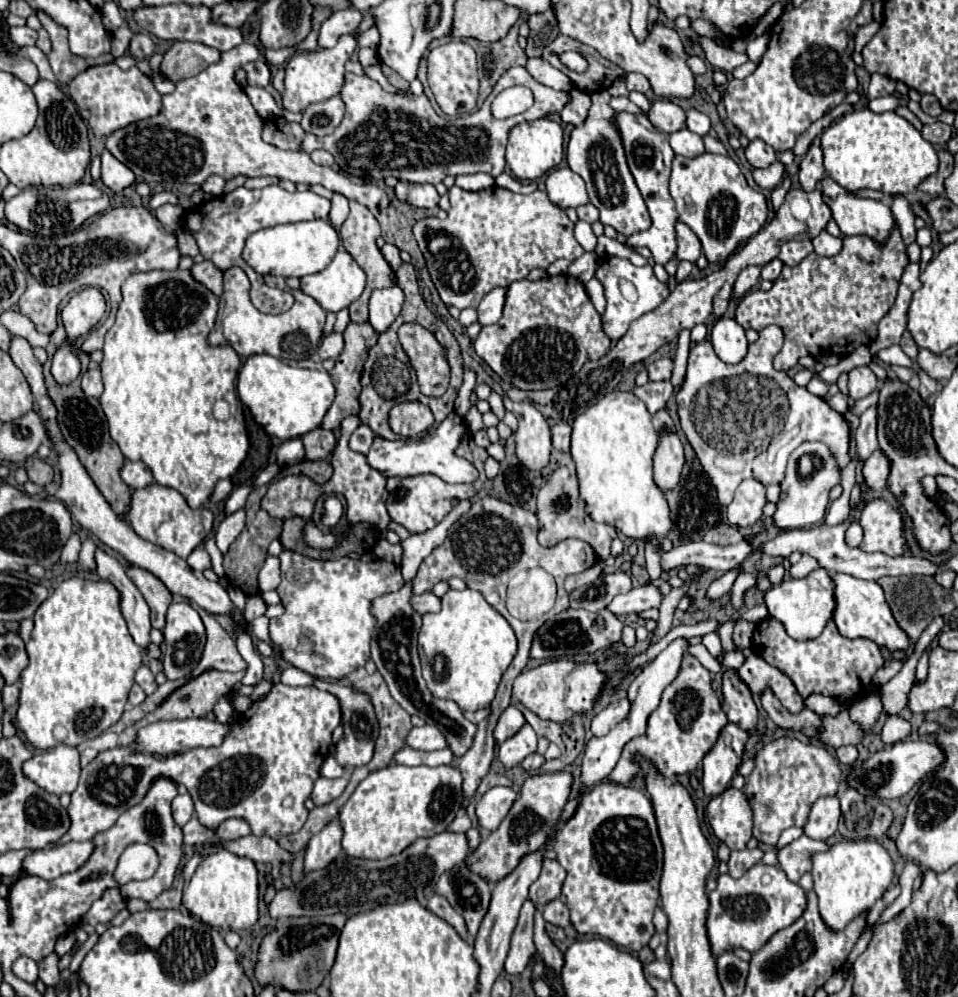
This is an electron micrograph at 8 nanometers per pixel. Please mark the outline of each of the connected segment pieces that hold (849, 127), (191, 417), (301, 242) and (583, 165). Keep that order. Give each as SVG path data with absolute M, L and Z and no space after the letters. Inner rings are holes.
M855 109L845 113L835 125L823 131L821 149L825 155L825 171L847 191L875 189L887 195L907 195L923 179L937 173L939 167L933 145L895 111L873 113L869 109Z
M189 271L135 273L123 285L123 301L115 325L105 335L105 357L101 363L105 391L99 401L109 423L111 439L127 459L143 461L159 485L179 491L193 509L203 507L211 499L217 481L231 477L250 448L243 407L235 389L241 359L229 345L207 345L217 309L219 299L199 285ZM217 399L225 399L231 405L231 417L227 421L213 417L213 403Z
M315 219L303 223L287 223L269 229L255 231L247 237L243 259L245 263L261 275L277 275L277 277L305 277L311 273L323 271L339 247L339 235L329 221Z
M597 91L591 95L591 109L585 123L575 127L571 133L567 147L567 163L587 183L589 201L599 209L601 223L611 225L617 233L623 233L625 237L631 237L633 233L647 229L649 211L625 163L621 137L611 123L615 111L609 107L609 97L611 95L607 91Z

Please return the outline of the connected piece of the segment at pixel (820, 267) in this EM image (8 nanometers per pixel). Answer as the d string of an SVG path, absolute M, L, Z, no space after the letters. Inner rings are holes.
M895 223L885 243L867 235L843 237L843 249L835 257L811 253L795 267L783 267L769 291L749 291L737 301L735 319L745 329L763 329L775 323L785 333L783 349L775 355L773 367L789 371L805 355L821 357L835 353L851 355L859 345L869 345L877 337L879 321L895 303L899 279L907 267L907 245Z

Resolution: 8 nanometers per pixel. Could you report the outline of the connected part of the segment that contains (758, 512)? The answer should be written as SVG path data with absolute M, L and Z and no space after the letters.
M743 481L731 505L727 507L727 517L729 525L733 527L751 527L763 517L763 507L765 507L765 487L759 481Z

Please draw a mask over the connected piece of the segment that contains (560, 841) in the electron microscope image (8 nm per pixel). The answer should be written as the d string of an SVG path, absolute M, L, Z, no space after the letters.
M593 785L551 847L567 871L559 899L569 907L575 931L607 937L629 951L643 949L655 933L653 911L663 871L663 847L649 797L627 785Z

